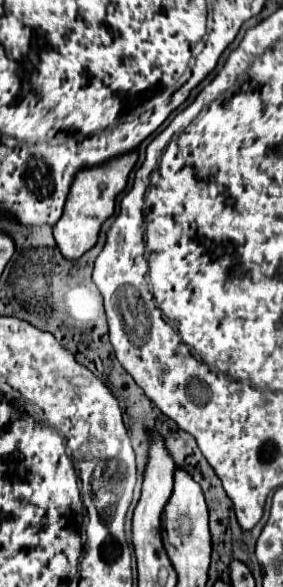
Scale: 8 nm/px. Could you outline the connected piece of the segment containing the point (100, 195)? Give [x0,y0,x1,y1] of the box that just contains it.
[53,150,139,260]

